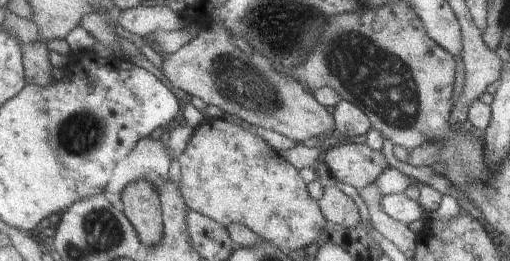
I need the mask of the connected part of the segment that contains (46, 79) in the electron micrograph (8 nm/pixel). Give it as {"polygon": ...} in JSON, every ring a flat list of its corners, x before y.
{"polygon":[[41,42,23,43,24,67,27,84,48,86,55,82,50,64,50,49]]}

